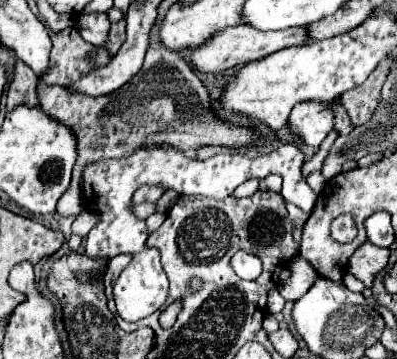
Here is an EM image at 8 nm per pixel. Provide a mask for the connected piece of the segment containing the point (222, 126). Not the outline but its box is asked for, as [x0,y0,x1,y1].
[37,27,257,215]

